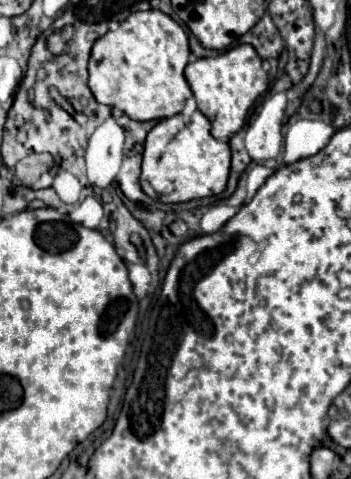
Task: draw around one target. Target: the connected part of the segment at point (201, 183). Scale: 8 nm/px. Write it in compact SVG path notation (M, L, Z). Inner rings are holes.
M195 110L191 116L175 114L159 120L147 134L141 166L141 188L147 196L165 204L215 196L227 186L229 166L229 144L211 136L211 124L199 110Z

